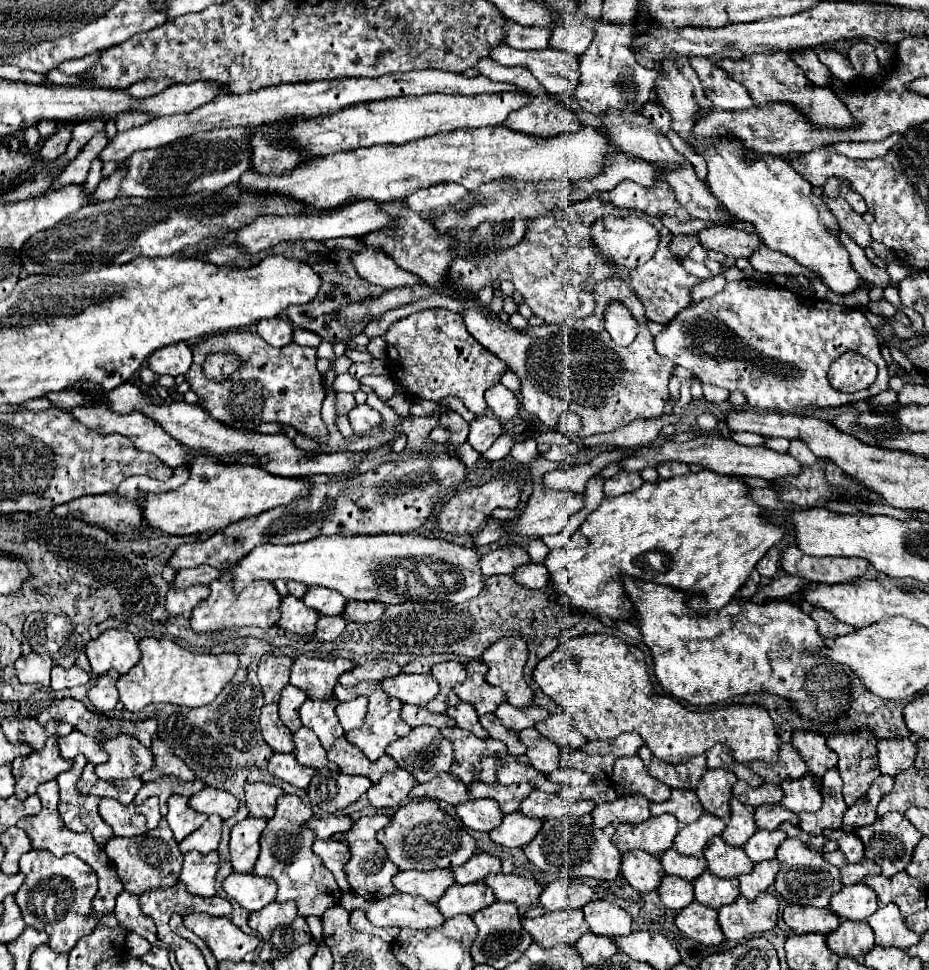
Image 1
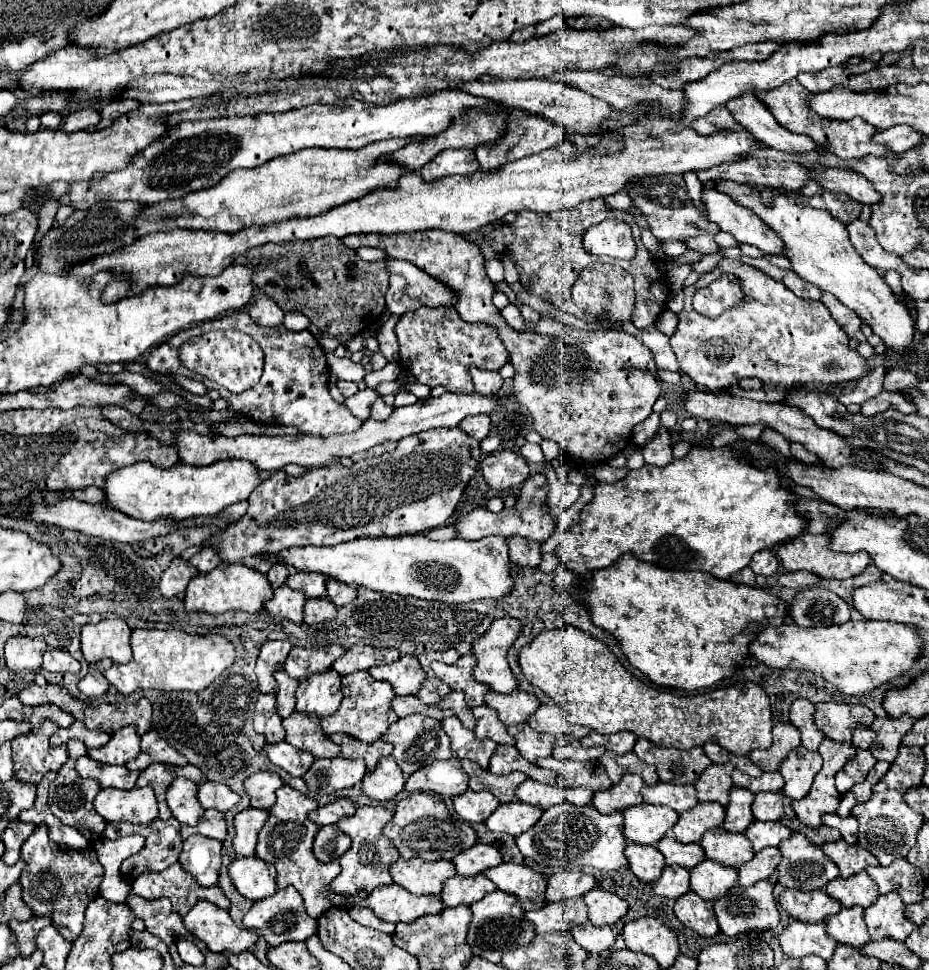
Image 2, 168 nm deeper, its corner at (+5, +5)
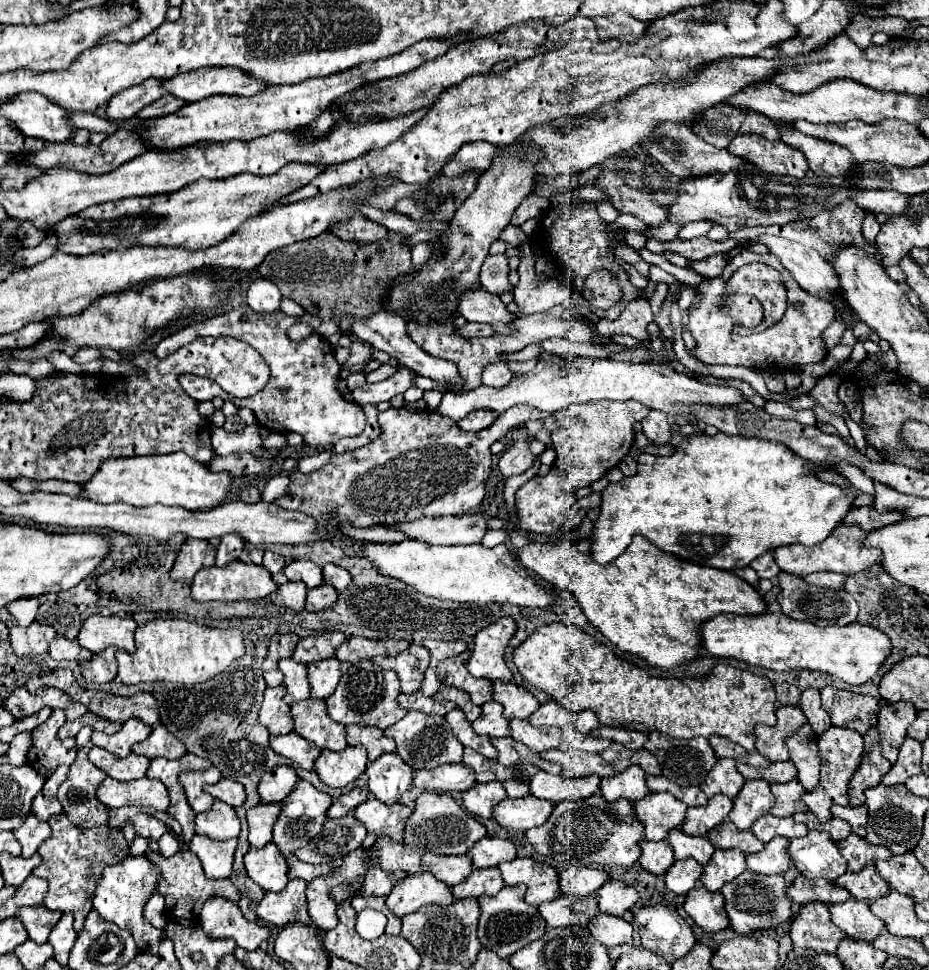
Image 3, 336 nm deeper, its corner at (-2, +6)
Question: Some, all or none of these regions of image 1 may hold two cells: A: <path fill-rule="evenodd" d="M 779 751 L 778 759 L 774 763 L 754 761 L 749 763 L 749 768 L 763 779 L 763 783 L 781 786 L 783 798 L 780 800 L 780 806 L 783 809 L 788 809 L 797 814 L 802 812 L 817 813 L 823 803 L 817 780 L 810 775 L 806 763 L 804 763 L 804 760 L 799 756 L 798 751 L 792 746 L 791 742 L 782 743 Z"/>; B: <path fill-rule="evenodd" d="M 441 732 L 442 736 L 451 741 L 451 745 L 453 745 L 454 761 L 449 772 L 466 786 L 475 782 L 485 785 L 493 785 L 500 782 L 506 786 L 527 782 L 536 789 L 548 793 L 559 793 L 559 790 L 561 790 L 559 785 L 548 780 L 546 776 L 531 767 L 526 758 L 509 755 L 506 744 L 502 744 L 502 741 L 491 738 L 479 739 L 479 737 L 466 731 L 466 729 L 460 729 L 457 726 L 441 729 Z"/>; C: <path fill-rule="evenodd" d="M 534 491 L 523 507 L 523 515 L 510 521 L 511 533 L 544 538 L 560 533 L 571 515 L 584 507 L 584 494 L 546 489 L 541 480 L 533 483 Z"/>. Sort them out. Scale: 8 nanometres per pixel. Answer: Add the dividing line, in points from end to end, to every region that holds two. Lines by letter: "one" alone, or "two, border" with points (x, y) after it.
A: two, border (807, 771), (803, 776), (797, 779), (785, 780), (780, 785)
B: two, border (507, 753), (497, 763), (495, 769), (497, 781)
C: one

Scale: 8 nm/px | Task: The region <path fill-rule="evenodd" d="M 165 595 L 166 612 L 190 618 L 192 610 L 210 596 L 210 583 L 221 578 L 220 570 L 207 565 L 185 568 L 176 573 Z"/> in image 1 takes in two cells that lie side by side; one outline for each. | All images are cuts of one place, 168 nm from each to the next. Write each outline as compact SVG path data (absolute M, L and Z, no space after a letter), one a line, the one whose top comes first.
M207 565L199 567L185 568L176 573L176 579L172 581L171 588L184 590L193 588L194 585L210 586L215 579L221 578L220 570Z
M194 585L184 590L170 588L165 595L165 609L172 616L190 618L194 607L209 596L210 588L206 585Z

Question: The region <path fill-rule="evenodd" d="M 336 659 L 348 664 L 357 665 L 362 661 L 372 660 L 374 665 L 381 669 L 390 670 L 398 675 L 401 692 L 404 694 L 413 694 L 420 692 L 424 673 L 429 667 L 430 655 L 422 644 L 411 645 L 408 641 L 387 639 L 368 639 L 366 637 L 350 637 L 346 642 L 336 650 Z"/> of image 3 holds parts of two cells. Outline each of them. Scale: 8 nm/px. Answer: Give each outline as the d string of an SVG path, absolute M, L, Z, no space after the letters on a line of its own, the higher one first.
M350 637L336 650L336 659L348 664L357 665L374 657L396 656L406 651L410 643L394 638L368 639L366 637Z
M414 644L400 655L374 657L372 663L381 669L396 673L401 692L413 694L420 692L424 673L429 667L430 655L422 644Z

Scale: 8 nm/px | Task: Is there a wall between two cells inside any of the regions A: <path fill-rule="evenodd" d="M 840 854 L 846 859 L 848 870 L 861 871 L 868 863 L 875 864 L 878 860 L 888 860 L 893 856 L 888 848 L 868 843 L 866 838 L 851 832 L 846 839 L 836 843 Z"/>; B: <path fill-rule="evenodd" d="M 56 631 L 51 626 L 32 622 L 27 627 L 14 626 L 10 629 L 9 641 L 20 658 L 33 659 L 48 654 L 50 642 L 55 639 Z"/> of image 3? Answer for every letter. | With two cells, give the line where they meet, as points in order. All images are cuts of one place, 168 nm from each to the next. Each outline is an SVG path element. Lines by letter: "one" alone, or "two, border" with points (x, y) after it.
A: one
B: one

